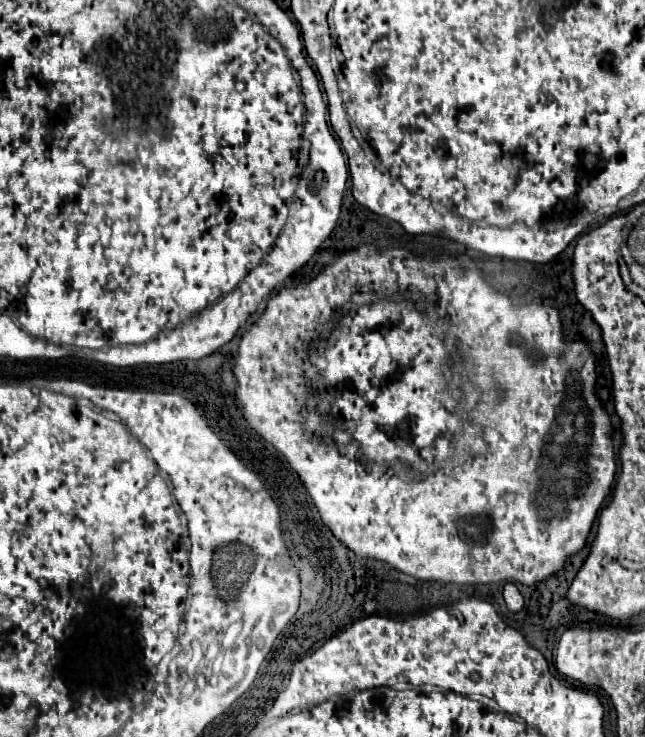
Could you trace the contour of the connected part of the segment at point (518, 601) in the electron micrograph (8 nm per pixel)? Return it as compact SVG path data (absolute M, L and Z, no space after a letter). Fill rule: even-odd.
M513 583L504 584L504 600L506 600L506 606L510 612L520 612L524 606L522 594L518 592L518 588Z

